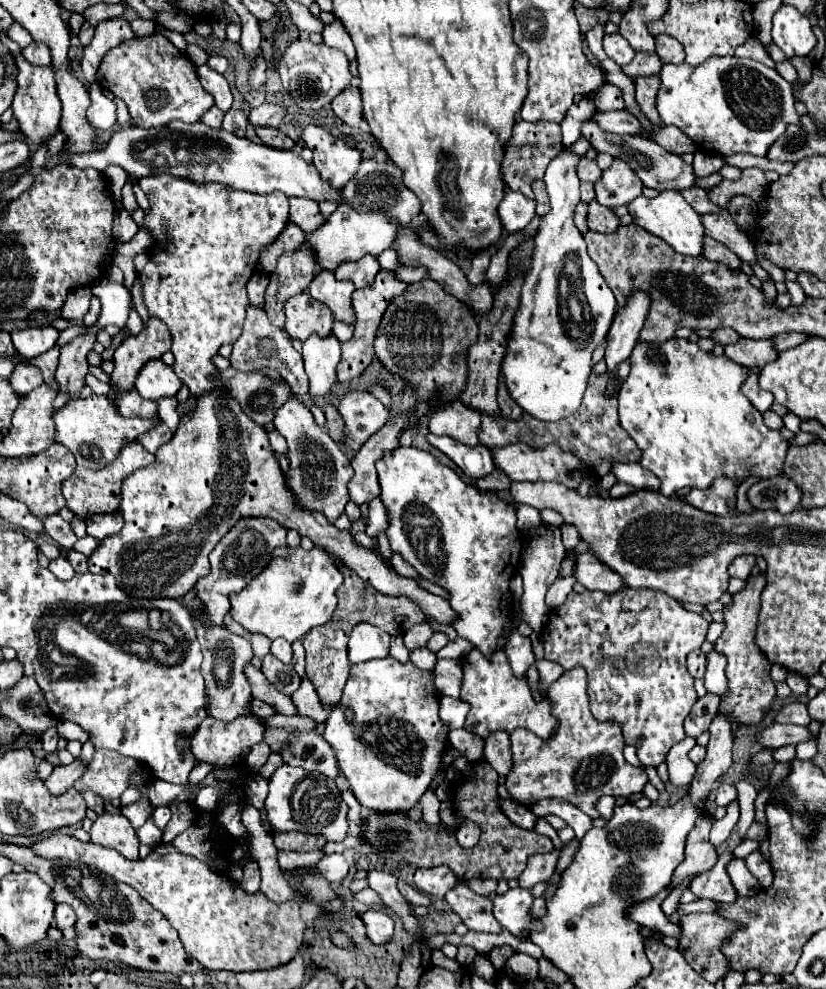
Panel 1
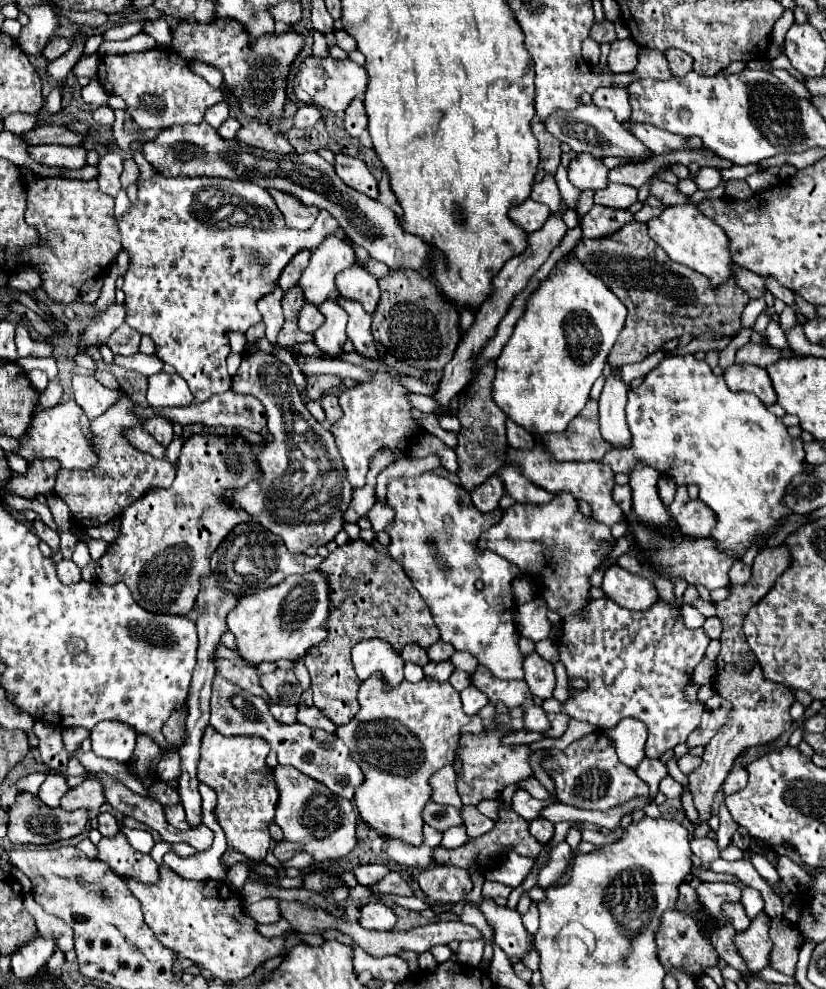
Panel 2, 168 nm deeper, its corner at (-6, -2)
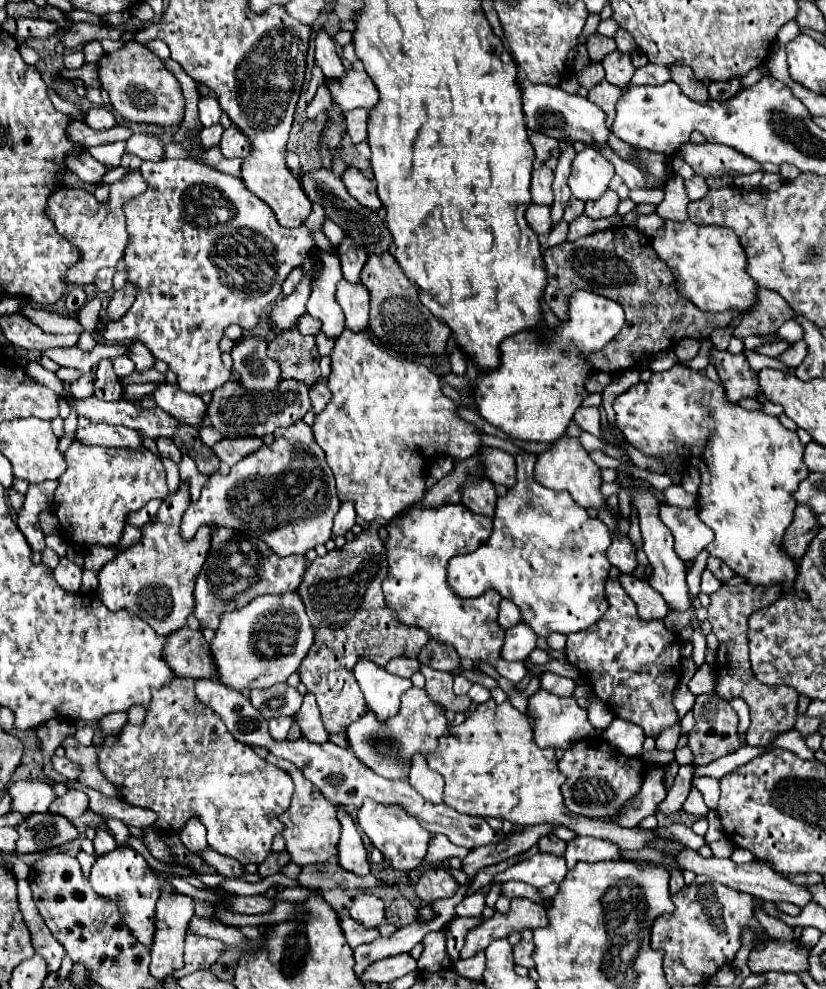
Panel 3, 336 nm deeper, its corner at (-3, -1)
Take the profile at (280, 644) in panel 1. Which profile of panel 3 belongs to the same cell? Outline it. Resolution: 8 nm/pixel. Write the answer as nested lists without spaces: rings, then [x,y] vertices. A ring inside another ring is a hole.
[[[308,693],[304,695],[304,703],[300,707],[300,711],[292,717],[298,727],[300,727],[300,733],[304,739],[312,739],[312,743],[324,743],[328,741],[328,731],[324,729],[322,725],[322,719],[320,719],[320,711],[318,711],[318,705],[314,701],[314,697]]]

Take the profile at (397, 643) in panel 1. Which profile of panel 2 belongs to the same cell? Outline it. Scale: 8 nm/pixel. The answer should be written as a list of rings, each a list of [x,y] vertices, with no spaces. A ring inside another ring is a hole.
[[[405,662],[405,680],[411,680],[411,682],[417,682],[423,678],[423,668],[415,662]]]

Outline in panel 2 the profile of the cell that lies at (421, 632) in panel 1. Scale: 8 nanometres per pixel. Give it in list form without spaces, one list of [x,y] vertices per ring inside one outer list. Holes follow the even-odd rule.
[[[407,644],[403,650],[401,650],[401,658],[403,660],[409,660],[409,662],[415,662],[419,666],[425,666],[429,662],[427,658],[427,650],[421,648],[419,644]]]

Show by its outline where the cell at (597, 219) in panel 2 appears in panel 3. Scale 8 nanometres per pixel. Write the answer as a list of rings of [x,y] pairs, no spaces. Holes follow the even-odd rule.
[[[580,215],[576,221],[570,223],[566,241],[574,241],[574,239],[580,239],[580,237],[598,233],[598,231],[610,229],[610,227],[614,227],[614,225],[620,225],[620,223],[622,223],[622,217],[620,217],[620,215],[612,215],[612,217],[608,217],[608,219],[590,219],[590,217],[586,217],[586,215]]]

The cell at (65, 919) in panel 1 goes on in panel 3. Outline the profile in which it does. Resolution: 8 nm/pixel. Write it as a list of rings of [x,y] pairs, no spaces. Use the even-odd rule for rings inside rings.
[[[26,879],[18,881],[18,903],[20,903],[20,911],[24,915],[24,921],[32,933],[34,951],[46,959],[48,971],[58,971],[60,963],[64,959],[64,947],[54,939],[50,929],[44,925],[44,921],[36,909],[36,903],[32,899],[30,883]]]

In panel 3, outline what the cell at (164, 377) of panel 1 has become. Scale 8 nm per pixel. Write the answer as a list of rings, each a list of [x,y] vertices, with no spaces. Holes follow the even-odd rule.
[[[158,383],[154,391],[154,401],[160,409],[170,413],[182,425],[188,425],[194,429],[202,427],[202,421],[206,417],[206,405],[200,395],[190,395],[182,391],[178,385]]]

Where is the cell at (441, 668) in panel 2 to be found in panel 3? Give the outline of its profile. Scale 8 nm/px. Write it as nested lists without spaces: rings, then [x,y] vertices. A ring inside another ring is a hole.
[[[426,665],[420,667],[420,673],[426,677],[424,691],[430,697],[430,701],[434,701],[436,705],[440,705],[444,711],[450,711],[450,713],[466,713],[468,711],[470,699],[456,697],[452,691],[452,679],[454,679],[452,673],[442,673],[442,671],[436,671]]]

